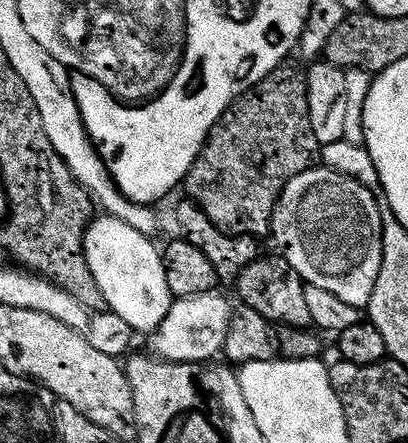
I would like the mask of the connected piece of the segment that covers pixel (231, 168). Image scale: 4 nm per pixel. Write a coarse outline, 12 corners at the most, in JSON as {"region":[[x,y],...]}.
{"region":[[284,63],[213,123],[181,189],[263,239],[314,166],[307,74]]}

